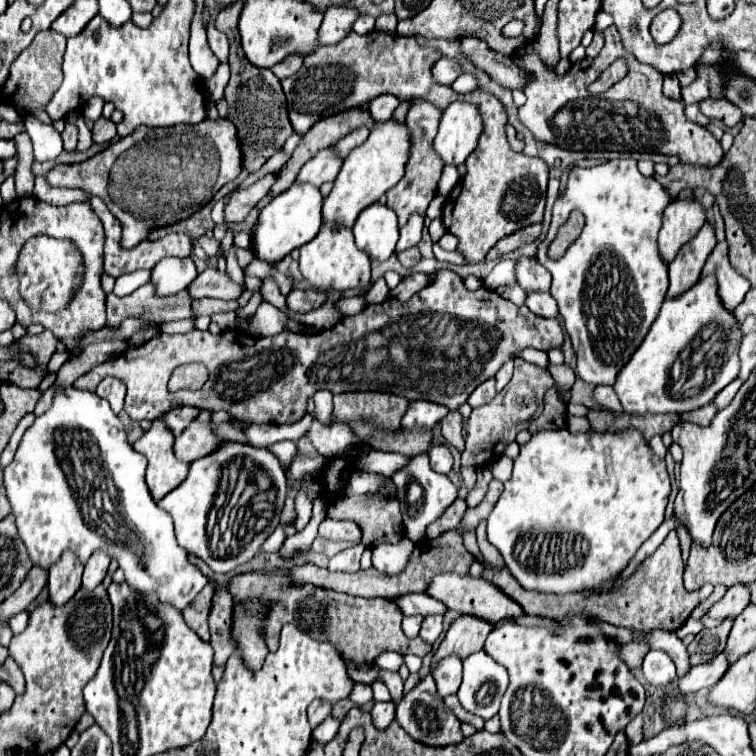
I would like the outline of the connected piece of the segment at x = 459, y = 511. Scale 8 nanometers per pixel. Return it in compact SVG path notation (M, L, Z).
M457 497L457 499L443 511L443 515L427 527L427 531L425 531L427 537L429 537L429 539L435 539L437 535L441 535L441 533L445 533L445 531L449 531L449 529L453 529L453 527L459 527L459 521L461 521L461 515L465 513L465 509L467 509L465 499L463 499L463 497Z

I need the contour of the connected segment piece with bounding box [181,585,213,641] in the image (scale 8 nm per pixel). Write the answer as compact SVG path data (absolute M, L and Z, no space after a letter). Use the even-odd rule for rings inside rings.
M207 585L207 587L193 599L193 603L189 603L189 607L185 607L185 609L181 611L185 623L187 623L197 635L201 635L205 641L209 641L207 615L209 615L211 599L213 599L213 587Z

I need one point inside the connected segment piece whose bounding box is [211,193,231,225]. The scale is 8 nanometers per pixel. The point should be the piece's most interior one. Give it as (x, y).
(218, 214)

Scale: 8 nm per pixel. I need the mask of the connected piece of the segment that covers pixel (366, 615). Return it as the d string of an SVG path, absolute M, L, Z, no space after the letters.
M245 573L241 577L233 577L227 587L235 599L251 599L251 597L267 597L271 599L271 611L265 621L265 639L269 651L277 651L279 647L279 631L285 623L293 623L299 631L307 633L311 639L329 641L343 659L353 663L373 665L375 659L385 651L397 651L401 655L413 653L425 657L431 653L431 645L421 637L407 637L401 629L403 613L389 599L365 599L353 597L347 593L339 593L333 589L323 589L315 585L297 585L285 587L285 579L281 575L263 575L263 573Z

